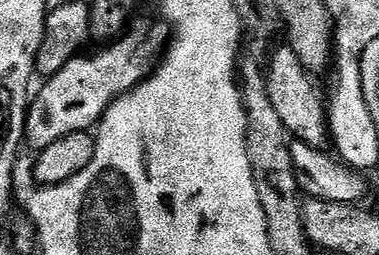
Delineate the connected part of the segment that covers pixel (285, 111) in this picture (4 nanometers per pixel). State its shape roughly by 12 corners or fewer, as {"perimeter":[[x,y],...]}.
{"perimeter":[[289,45],[265,63],[274,111],[292,140],[329,143],[324,96]]}

